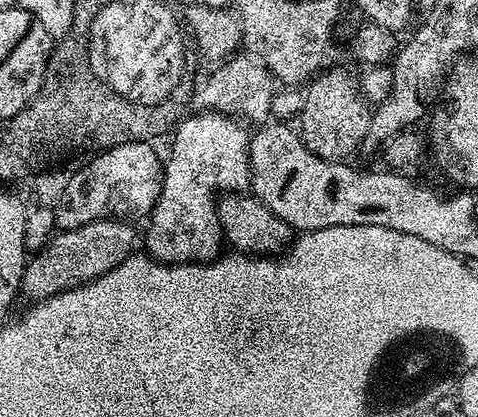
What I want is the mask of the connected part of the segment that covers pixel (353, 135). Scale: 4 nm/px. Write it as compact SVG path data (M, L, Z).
M326 68L308 82L299 132L307 148L315 155L328 161L345 161L361 149L369 130L371 109L362 96L358 78L353 78L345 69L333 68Z

